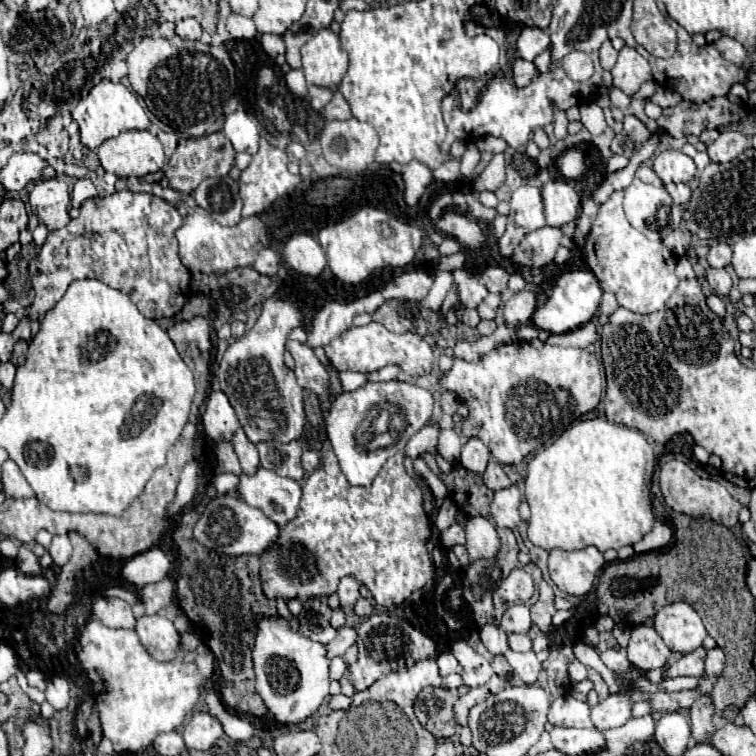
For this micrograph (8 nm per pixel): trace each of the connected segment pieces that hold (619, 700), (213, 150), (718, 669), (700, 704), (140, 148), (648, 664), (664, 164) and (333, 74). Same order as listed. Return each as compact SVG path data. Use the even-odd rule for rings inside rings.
M608 695L596 707L592 707L592 723L596 729L606 731L612 727L620 727L630 719L630 699L626 695Z
M216 131L212 135L204 137L192 137L192 139L182 139L170 157L170 163L164 171L168 185L180 193L192 193L204 179L208 177L226 177L228 171L234 167L234 157L236 151L232 143L224 137L222 131Z
M714 647L706 655L706 675L710 679L718 679L724 669L724 651L720 647Z
M700 697L692 705L690 723L692 723L690 727L692 727L694 741L702 743L714 735L714 731L716 731L716 727L714 727L714 705L712 705L710 697Z
M124 131L98 147L104 171L118 177L144 177L164 167L162 143L150 131Z
M638 625L632 629L632 637L628 643L628 659L636 667L650 671L650 669L662 669L672 651L664 645L662 637L648 625Z
M662 151L652 167L664 183L686 183L692 187L698 183L698 169L682 151Z
M330 29L318 31L302 47L302 71L308 85L328 87L336 91L348 71L348 55L340 47L340 37Z

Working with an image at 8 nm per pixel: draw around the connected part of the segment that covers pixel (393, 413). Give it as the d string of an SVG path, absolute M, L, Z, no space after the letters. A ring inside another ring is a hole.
M370 381L358 387L358 391L346 391L338 395L332 403L330 415L326 417L326 427L328 439L348 483L368 487L378 475L384 461L394 453L402 451L406 441L430 421L432 407L432 393L406 381ZM382 433L388 433L392 437L392 445L378 443L378 437Z

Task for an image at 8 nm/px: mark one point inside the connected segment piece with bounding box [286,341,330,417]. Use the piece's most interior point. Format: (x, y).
(311, 374)

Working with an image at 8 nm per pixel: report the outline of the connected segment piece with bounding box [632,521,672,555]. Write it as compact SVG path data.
M656 521L654 529L646 537L642 537L638 543L634 543L632 547L634 547L634 553L638 555L638 553L646 553L646 551L658 549L658 547L664 547L664 545L670 543L670 539L672 539L670 525L666 525L662 521Z

